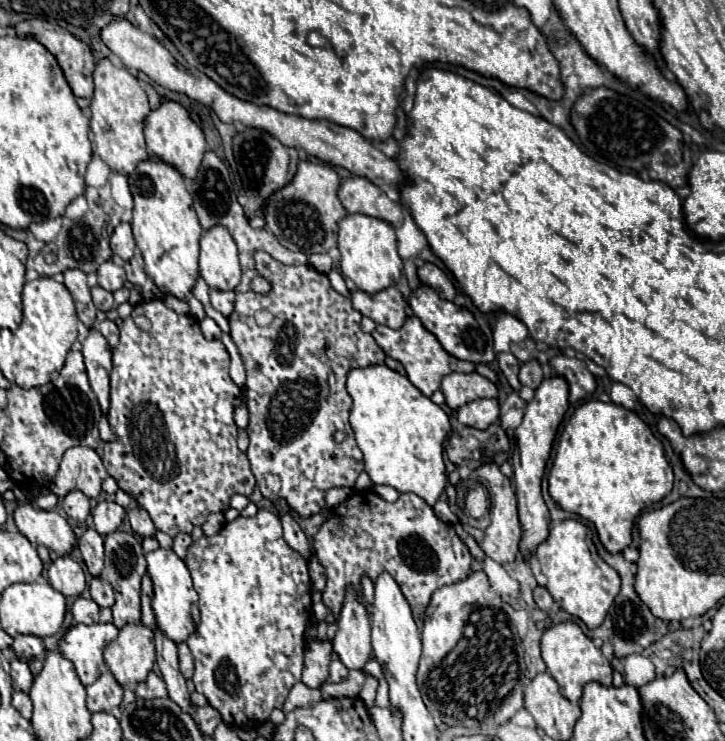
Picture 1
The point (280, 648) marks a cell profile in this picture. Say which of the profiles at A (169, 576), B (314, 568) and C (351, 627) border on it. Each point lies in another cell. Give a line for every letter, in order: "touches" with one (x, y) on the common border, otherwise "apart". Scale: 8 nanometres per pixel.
A: touches (198, 599)
B: touches (309, 575)
C: apart

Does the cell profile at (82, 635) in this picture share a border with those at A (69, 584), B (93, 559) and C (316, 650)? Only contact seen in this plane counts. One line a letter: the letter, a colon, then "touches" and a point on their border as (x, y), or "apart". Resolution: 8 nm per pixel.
A: apart
B: apart
C: apart

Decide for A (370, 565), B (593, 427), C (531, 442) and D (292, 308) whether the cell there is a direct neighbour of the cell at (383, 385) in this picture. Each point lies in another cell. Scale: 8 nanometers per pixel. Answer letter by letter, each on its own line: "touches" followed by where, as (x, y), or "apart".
A: touches (418, 497)
B: apart
C: apart
D: touches (351, 407)

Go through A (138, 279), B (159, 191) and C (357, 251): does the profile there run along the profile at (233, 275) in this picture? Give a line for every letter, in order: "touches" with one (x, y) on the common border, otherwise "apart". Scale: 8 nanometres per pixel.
A: apart
B: touches (199, 254)
C: apart

